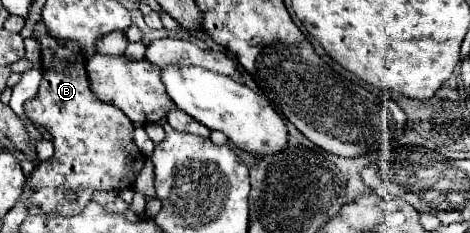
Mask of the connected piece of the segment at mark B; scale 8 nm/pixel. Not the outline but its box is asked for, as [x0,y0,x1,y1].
[25,22,145,216]

